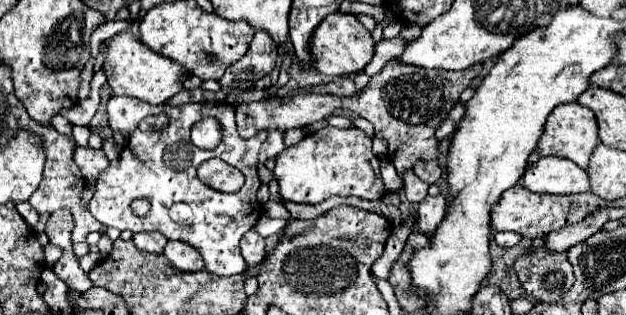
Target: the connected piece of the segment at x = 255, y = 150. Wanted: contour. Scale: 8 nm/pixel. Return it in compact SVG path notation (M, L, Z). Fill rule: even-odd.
M113 96L107 104L107 116L111 128L125 130L131 134L131 138L120 158L109 162L109 168L99 174L95 194L89 202L91 214L103 226L113 226L131 232L159 230L169 240L183 240L201 252L205 268L217 276L245 272L247 264L239 252L239 240L261 218L261 204L255 196L261 186L257 178L257 156L269 132L263 130L249 140L241 138L235 128L235 110L231 104L203 102L183 106L149 105L135 97ZM136 103L143 103L139 114L133 114L133 111L136 111ZM149 114L167 114L167 126L163 130L153 132L137 130L139 120ZM201 118L219 120L221 142L213 150L201 150L191 142L191 126ZM209 158L221 158L227 164L239 168L245 174L245 186L235 194L223 194L203 184L197 178L197 166ZM135 198L147 198L151 202L151 212L145 218L133 216L131 202Z

